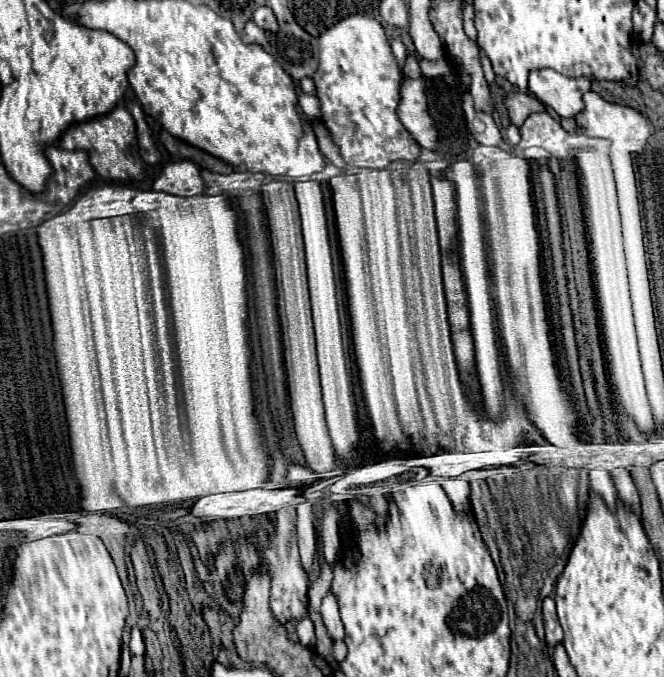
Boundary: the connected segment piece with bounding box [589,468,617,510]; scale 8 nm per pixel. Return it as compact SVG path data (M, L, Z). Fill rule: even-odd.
M591 470L589 472L589 478L591 478L591 488L593 492L597 492L603 502L607 504L609 510L615 508L615 500L617 500L617 494L613 490L613 482L611 482L611 476L605 472L605 470Z

